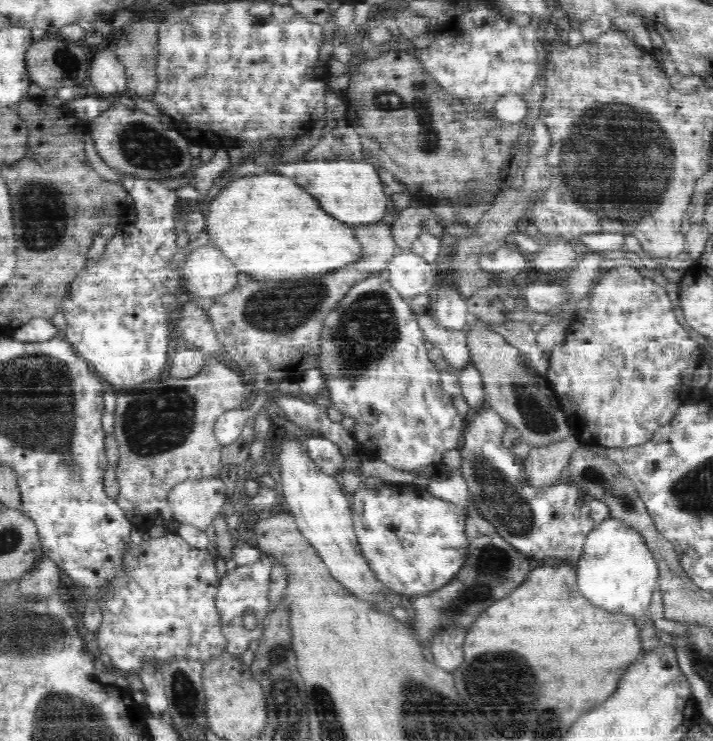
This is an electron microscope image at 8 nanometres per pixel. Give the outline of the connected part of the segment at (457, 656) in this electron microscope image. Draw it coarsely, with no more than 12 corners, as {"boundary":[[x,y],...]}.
{"boundary":[[467,630],[437,632],[433,662],[450,673],[462,664]]}

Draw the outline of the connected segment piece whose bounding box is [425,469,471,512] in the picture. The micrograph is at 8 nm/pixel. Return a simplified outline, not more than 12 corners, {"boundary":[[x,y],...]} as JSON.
{"boundary":[[461,469],[442,481],[430,481],[425,492],[466,511],[471,504]]}

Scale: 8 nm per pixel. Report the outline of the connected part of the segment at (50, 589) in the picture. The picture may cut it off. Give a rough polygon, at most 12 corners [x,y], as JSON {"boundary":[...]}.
{"boundary":[[44,556],[18,581],[17,594],[36,598],[60,592],[62,575]]}

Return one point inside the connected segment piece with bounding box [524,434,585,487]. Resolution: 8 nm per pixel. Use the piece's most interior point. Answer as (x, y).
(545, 465)

